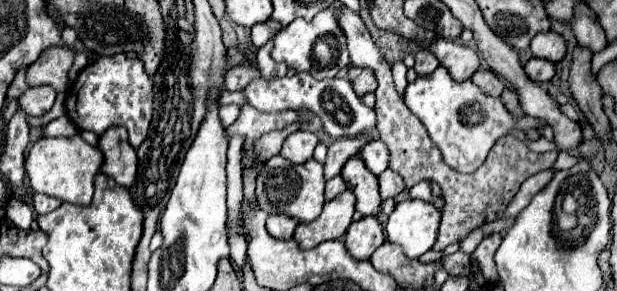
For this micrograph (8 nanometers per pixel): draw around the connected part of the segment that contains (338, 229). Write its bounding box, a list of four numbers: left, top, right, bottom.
[294,191,354,251]

